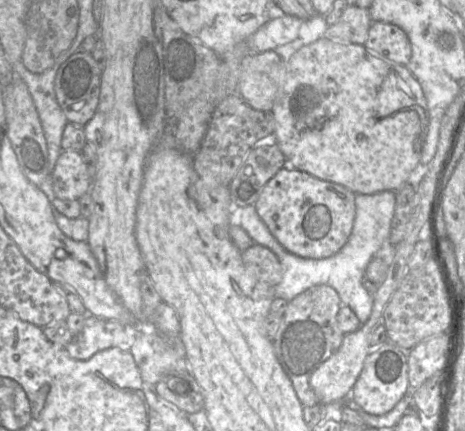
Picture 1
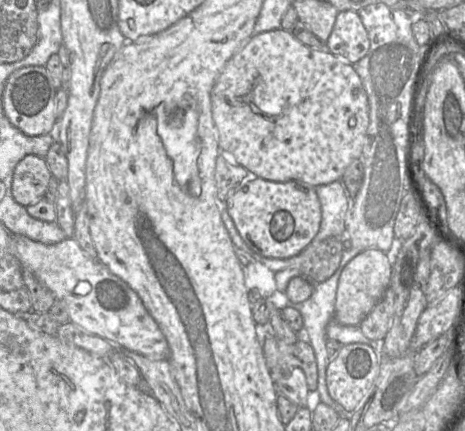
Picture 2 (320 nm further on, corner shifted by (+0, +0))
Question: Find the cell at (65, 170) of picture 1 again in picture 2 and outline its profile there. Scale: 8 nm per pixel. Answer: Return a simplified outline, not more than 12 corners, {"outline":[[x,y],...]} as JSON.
{"outline":[[27,155],[12,178],[12,196],[26,207],[45,197],[52,174]]}

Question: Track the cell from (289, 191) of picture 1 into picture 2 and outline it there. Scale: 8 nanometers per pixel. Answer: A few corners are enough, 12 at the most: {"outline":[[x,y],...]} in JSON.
{"outline":[[248,175],[225,200],[245,243],[286,259],[318,234],[316,189]]}

